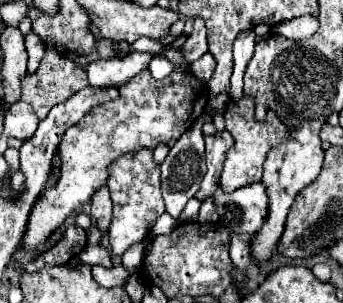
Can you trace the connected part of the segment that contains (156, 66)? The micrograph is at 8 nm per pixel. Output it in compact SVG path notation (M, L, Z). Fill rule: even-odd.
M160 55L152 58L148 69L150 70L152 77L159 81L168 76L172 71L180 71L182 73L184 73L184 71L190 71L190 69L173 65L164 57L160 57Z

